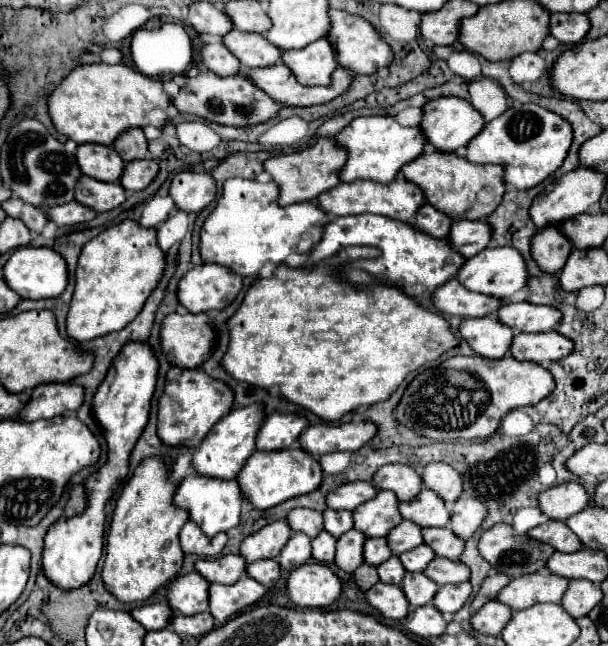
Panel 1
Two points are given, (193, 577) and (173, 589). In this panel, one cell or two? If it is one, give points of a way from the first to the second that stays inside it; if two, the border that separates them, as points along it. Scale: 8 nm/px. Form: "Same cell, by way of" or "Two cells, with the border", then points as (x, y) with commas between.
Same cell, by way of (183, 583)

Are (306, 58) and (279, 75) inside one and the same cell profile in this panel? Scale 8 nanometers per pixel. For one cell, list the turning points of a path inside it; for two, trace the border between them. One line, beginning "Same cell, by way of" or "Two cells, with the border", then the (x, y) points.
Two cells, with the border (281, 63), (290, 69), (290, 72), (292, 72), (300, 84), (306, 86), (328, 85), (331, 82), (332, 72), (338, 67)

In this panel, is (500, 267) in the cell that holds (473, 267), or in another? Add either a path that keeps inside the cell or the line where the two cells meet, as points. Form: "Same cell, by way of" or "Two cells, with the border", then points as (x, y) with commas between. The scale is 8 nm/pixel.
Same cell, by way of (487, 266)

